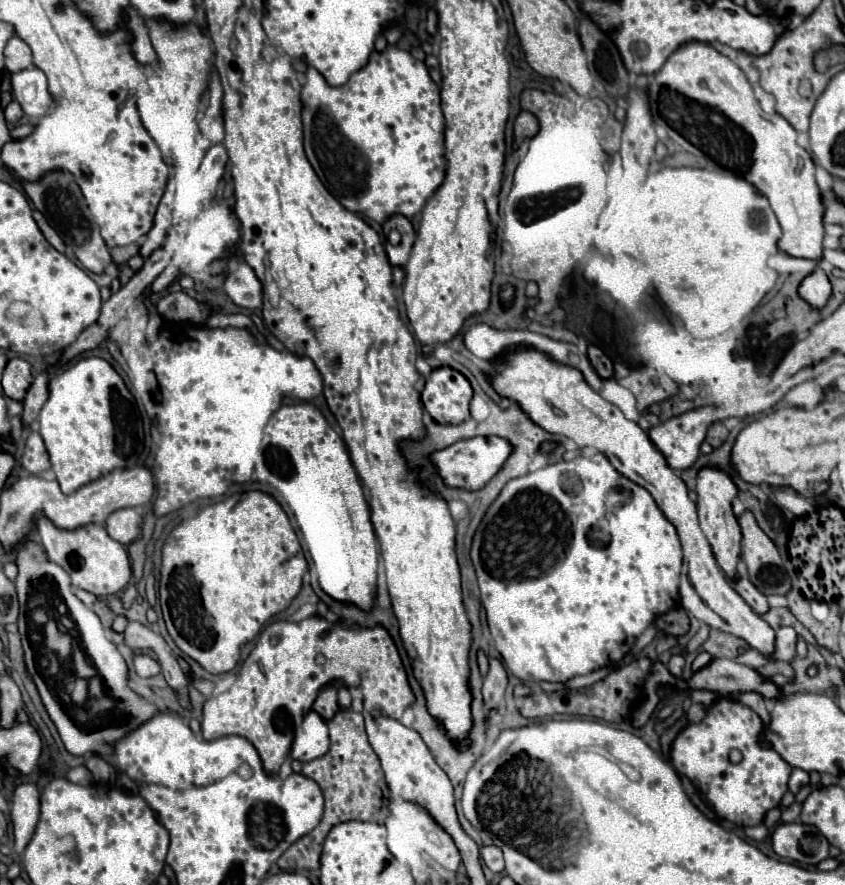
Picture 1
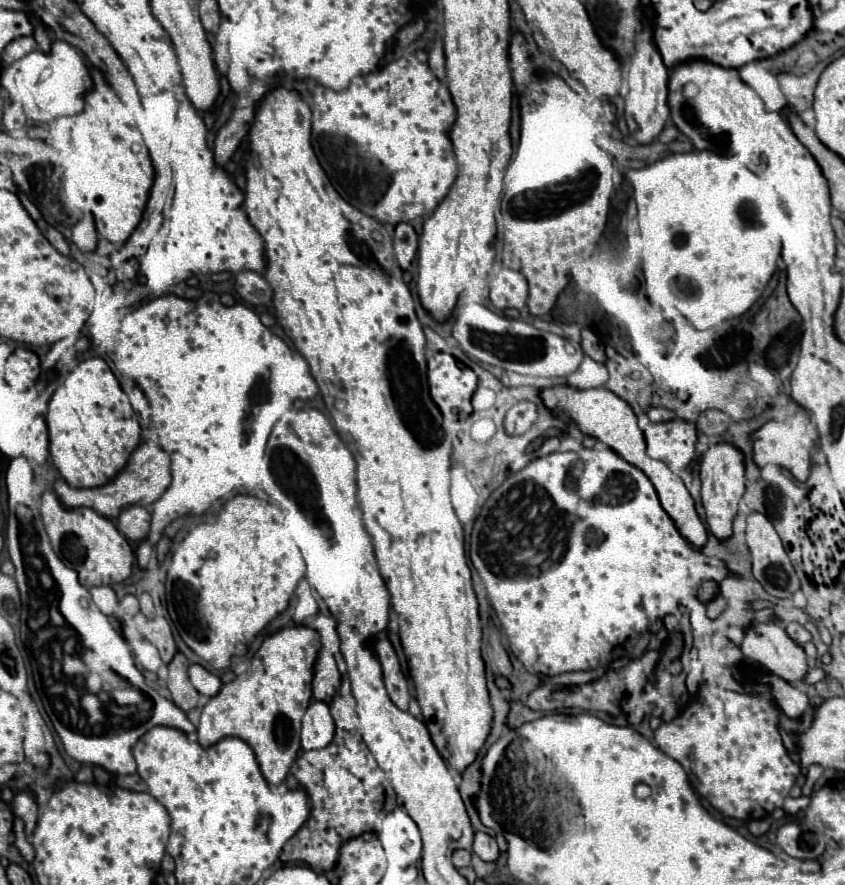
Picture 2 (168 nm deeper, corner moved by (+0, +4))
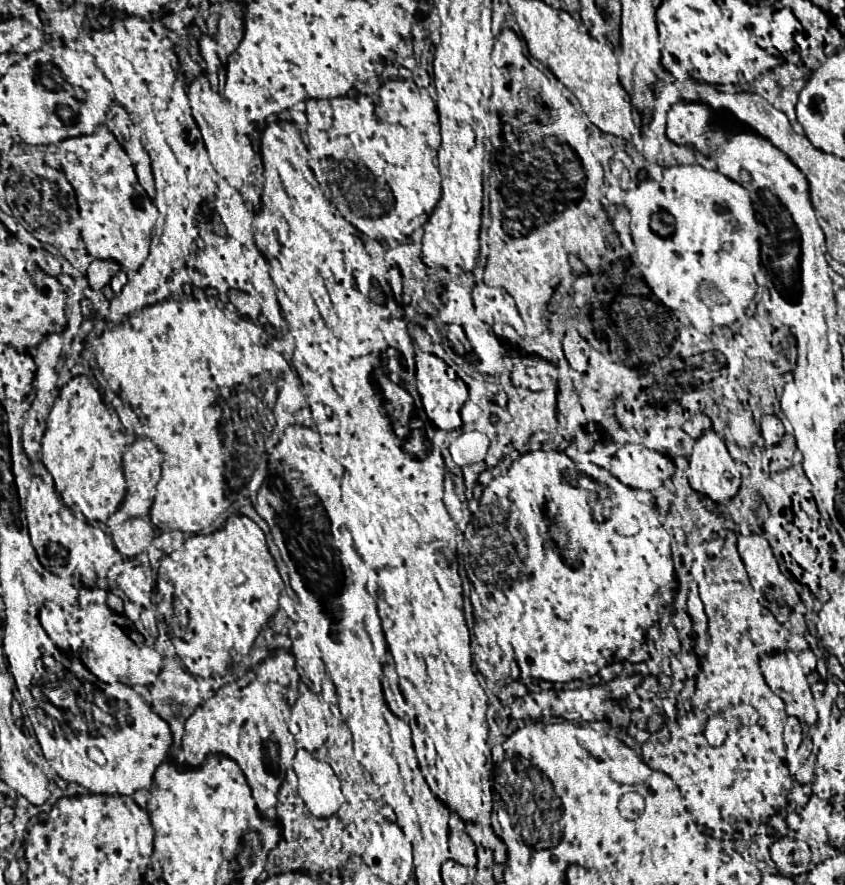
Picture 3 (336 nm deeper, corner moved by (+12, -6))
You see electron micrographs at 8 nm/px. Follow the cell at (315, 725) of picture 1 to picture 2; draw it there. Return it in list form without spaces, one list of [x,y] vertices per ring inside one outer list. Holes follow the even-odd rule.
[[[315,700],[309,704],[303,726],[301,726],[301,746],[303,750],[317,750],[325,748],[335,734],[335,724],[329,714],[329,704]]]

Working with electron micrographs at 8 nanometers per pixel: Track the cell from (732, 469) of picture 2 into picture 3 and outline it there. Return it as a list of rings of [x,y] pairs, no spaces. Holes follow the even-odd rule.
[[[705,430],[705,434],[701,434],[701,438],[695,440],[693,452],[689,458],[689,468],[685,470],[685,476],[687,476],[693,490],[701,492],[705,498],[709,498],[713,504],[719,504],[719,506],[725,504],[729,498],[733,498],[741,486],[739,464],[729,454],[723,440],[711,430]]]

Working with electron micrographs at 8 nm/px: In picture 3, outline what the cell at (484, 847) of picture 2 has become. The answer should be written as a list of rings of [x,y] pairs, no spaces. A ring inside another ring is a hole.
[[[465,830],[451,832],[451,852],[453,852],[453,858],[467,868],[477,864],[477,846]]]

